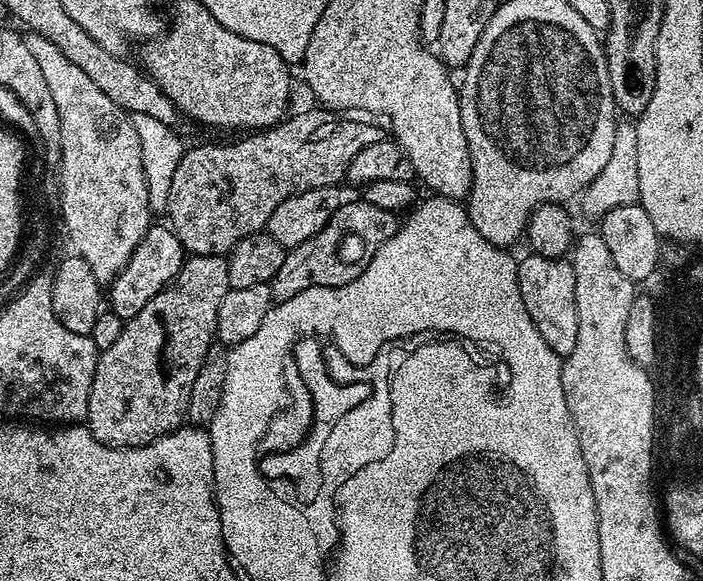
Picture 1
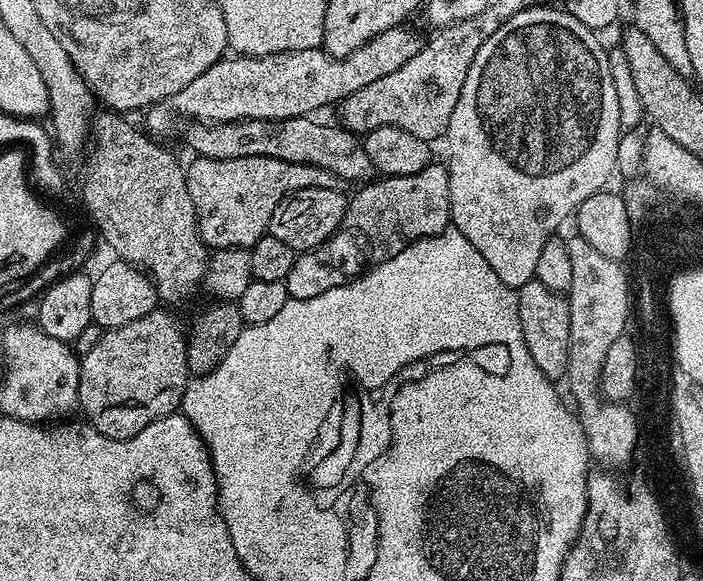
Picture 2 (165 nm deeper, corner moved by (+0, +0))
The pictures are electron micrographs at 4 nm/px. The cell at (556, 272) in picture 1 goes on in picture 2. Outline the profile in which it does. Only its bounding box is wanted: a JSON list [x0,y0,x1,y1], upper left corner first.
[516,278,570,381]

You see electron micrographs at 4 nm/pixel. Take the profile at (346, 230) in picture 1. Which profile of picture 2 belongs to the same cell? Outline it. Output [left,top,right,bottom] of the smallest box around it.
[283,163,452,300]

